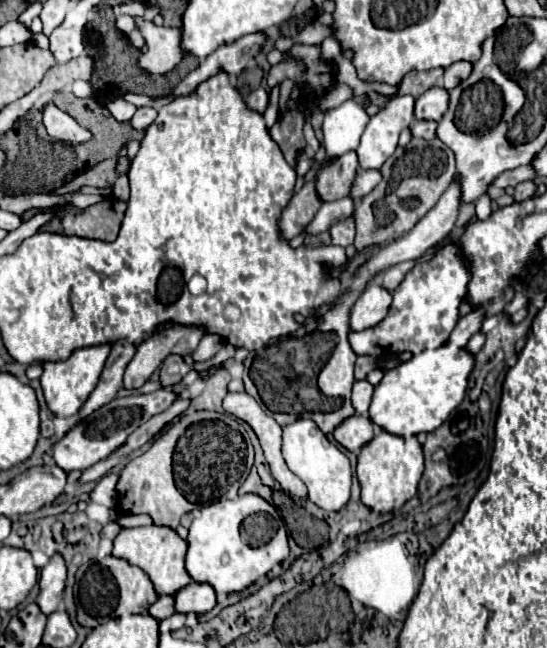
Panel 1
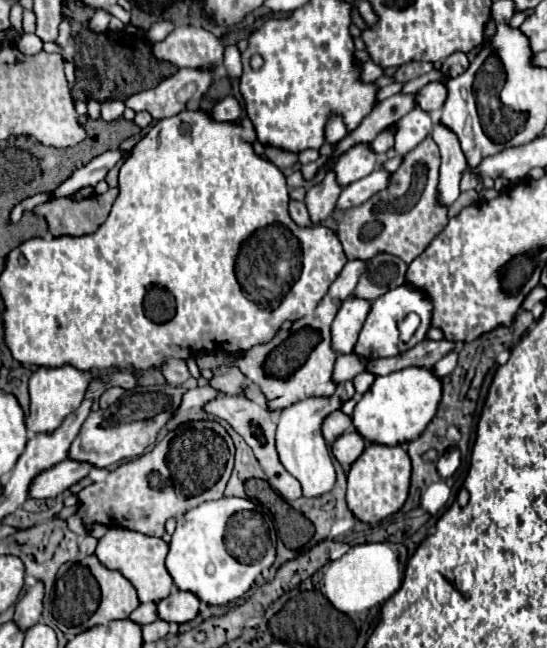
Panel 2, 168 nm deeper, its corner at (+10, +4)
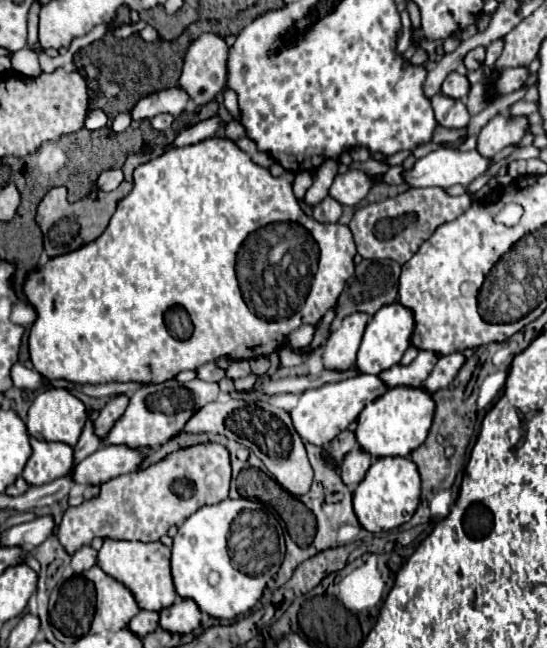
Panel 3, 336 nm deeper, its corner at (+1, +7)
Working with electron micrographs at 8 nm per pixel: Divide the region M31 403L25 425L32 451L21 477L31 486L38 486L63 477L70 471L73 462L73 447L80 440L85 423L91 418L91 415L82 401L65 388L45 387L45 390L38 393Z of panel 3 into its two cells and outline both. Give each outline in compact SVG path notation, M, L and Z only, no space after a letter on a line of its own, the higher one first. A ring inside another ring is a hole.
M48 386L38 393L31 403L27 411L27 419L25 419L29 436L35 437L38 442L59 442L72 448L75 447L80 440L85 423L91 418L82 401L65 388L55 389Z
M29 436L31 454L22 472L31 486L45 485L63 477L72 468L74 449L59 442L38 442Z

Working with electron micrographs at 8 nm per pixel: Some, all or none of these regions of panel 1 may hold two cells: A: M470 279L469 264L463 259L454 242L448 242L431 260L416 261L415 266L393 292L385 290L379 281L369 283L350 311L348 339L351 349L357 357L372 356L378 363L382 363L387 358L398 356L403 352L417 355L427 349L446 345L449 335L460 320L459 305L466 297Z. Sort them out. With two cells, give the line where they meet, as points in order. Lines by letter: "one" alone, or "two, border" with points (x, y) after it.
A: two, border (392, 292), (392, 300), (386, 314), (375, 325), (360, 331), (350, 331)

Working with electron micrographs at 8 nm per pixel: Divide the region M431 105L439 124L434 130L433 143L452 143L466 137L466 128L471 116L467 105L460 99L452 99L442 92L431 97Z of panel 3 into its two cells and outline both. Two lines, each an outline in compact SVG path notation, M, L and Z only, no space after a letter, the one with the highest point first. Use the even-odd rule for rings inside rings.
M438 92L437 95L431 97L431 105L434 110L435 119L441 127L448 129L459 129L467 127L470 122L470 112L467 105L460 99L452 99L452 97Z
M437 126L437 129L434 130L433 134L433 143L446 144L458 141L459 139L466 137L466 131L468 131L466 128L467 127L448 129L447 127Z

